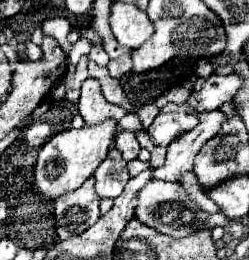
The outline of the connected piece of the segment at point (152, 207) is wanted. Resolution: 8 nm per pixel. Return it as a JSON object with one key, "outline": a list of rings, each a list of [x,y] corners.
{"outline":[[[151,180],[139,194],[139,204],[137,204],[137,210],[135,210],[135,218],[139,218],[143,224],[155,228],[161,234],[181,238],[181,236],[189,236],[189,234],[205,228],[205,218],[209,218],[209,214],[203,212],[189,198],[189,194],[185,192],[185,188],[181,184]]]}

